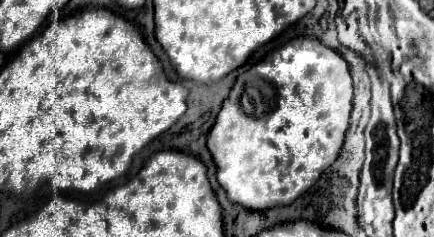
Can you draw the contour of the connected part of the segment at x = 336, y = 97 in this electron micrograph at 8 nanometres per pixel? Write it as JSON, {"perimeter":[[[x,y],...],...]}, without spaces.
{"perimeter":[[[300,36],[285,43],[240,74],[208,134],[208,150],[218,166],[218,182],[228,198],[250,210],[284,206],[306,192],[340,152],[352,110],[348,62],[318,38]]]}

